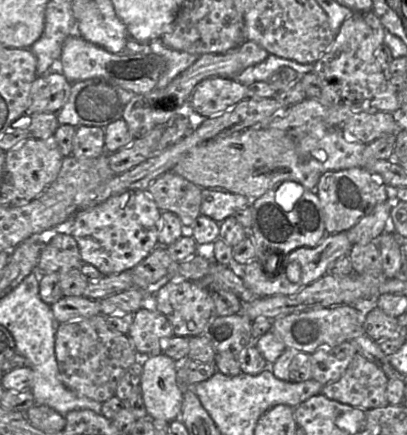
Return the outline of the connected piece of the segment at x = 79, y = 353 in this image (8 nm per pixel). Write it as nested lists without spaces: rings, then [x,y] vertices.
[[[102,314],[58,324],[55,353],[63,384],[78,396],[100,403],[115,395],[124,373],[140,358],[128,334],[111,330]]]

